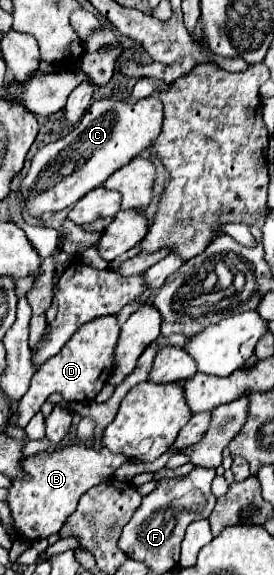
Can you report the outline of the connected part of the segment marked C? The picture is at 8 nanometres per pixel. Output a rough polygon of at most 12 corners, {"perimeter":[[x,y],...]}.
{"perimeter":[[157,96],[95,100],[19,186],[33,218],[101,186],[161,132]]}

